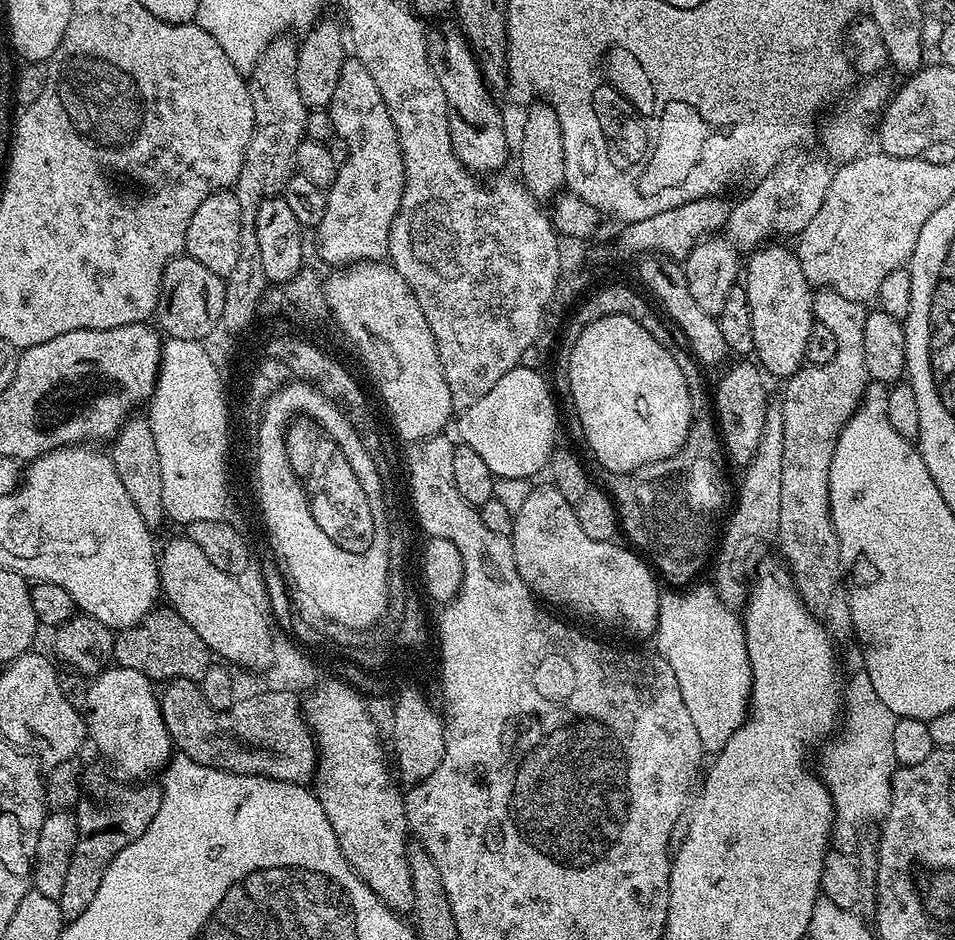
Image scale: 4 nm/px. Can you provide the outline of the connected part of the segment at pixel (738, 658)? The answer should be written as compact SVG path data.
M711 583L699 584L687 590L668 590L672 592L665 591L661 595L654 648L662 658L666 658L666 662L670 662L670 670L674 670L674 678L678 678L678 690L682 690L682 702L686 702L686 710L698 730L698 742L705 753L715 754L750 715L752 671L750 654L746 650L743 619L728 608L722 598L718 598Z

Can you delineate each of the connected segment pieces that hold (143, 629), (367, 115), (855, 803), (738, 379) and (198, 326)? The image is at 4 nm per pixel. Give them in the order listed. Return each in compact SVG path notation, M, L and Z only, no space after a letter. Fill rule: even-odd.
M157 606L133 628L116 632L112 659L119 667L138 670L153 682L167 682L178 678L198 682L202 674L206 674L214 657L209 652L206 642L202 642L202 638L194 634L192 627L182 622L182 618L173 608Z
M355 58L345 59L342 74L338 74L338 86L334 89L334 98L327 107L332 115L334 130L349 147L346 162L338 165L336 180L327 189L326 218L322 218L318 235L320 235L320 256L324 260L333 260L336 264L352 264L355 260L376 260L388 251L390 226L398 214L398 206L404 193L404 159L398 142L398 134L394 130L394 122L390 122L390 110L386 110L386 102L382 94L378 94L378 86L374 86L374 78L370 78L366 66Z
M857 674L842 692L842 723L838 737L819 749L818 775L832 796L832 836L838 852L855 853L867 824L883 821L892 805L892 775L898 767L894 758L894 726L898 717L878 698L870 678Z
M740 358L732 363L723 369L725 372L716 388L714 384L714 415L727 459L739 466L747 466L758 450L758 442L762 442L762 426L766 423L770 400L768 388L764 385L765 373L751 359Z
M181 254L166 266L160 283L160 297L154 313L159 331L168 338L186 338L203 341L224 318L225 277L206 270L202 262ZM160 323L160 324L159 324Z

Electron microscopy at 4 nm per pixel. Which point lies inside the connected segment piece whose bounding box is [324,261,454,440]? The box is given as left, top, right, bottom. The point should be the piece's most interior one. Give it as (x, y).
(370, 299)

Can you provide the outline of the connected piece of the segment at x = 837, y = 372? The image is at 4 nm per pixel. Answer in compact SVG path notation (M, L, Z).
M821 288L813 295L812 314L815 323L826 326L834 333L834 346L836 347L834 350L834 358L830 358L830 362L826 362L826 366L818 366L817 364L801 366L793 376L787 377L785 384L788 385L784 388L784 401L779 401L778 404L778 407L782 410L782 502L780 503L780 531L778 533L778 545L780 544L781 554L779 553L779 555L786 561L786 567L792 574L792 583L795 584L804 605L807 606L814 615L819 617L820 623L823 624L829 632L835 634L837 637L846 634L849 635L849 633L852 632L852 619L850 618L848 588L844 584L844 567L840 561L840 551L838 550L838 534L832 525L832 511L830 510L830 502L828 501L828 475L830 474L830 462L834 458L834 450L836 449L840 432L844 429L846 422L851 416L856 413L856 409L860 407L870 383L868 370L866 368L866 353L864 352L864 331L866 330L866 318L868 317L868 313L869 309L865 307L861 301L842 298L842 294L832 292L829 288Z

